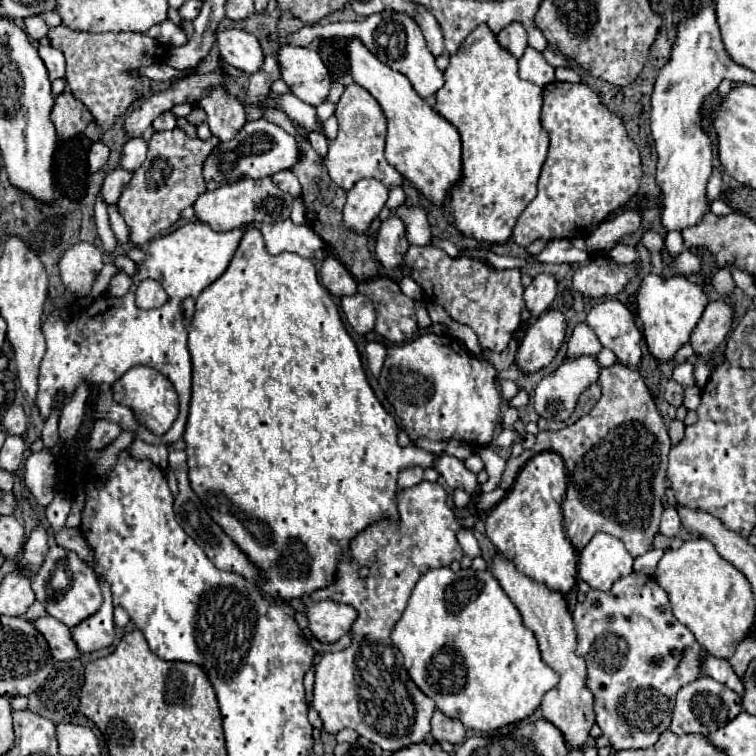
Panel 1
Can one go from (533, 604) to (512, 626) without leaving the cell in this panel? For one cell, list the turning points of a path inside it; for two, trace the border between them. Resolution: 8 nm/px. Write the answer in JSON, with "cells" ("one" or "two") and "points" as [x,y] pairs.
{"cells":"two","points":[[500,582],[502,589],[510,598],[510,601],[512,601],[514,607],[520,612],[523,624],[534,632],[541,654]]}

